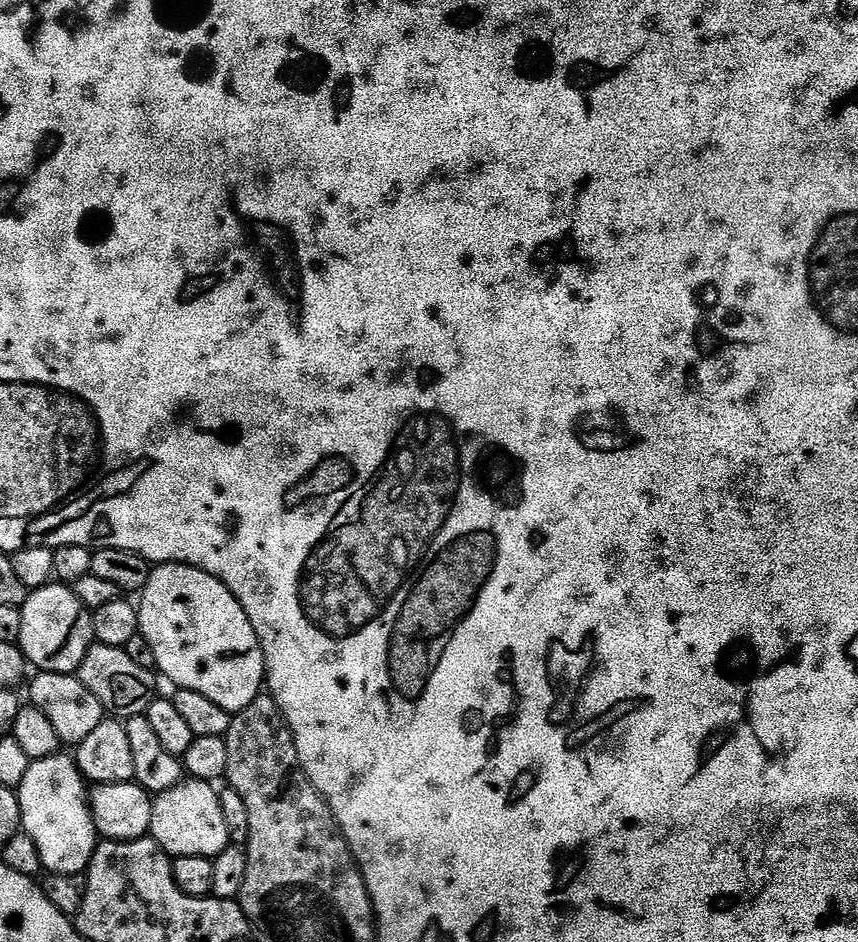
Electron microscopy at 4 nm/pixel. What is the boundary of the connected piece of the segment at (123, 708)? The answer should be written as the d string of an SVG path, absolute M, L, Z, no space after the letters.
M93 643L92 648L82 658L82 666L78 673L81 682L102 702L105 713L112 718L129 718L143 716L156 699L156 680L158 676L153 669L138 666L122 648Z

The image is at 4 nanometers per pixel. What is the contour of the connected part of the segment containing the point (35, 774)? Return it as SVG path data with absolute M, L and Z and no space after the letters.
M57 754L29 763L26 778L22 778L18 789L20 827L23 835L28 836L38 848L40 867L45 873L76 878L87 873L98 843L98 833L92 821L86 781L80 775L75 759L64 755Z

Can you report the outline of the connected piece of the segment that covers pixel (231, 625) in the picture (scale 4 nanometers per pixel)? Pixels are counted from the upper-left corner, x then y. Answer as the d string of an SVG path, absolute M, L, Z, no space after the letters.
M161 564L148 573L146 586L138 596L138 611L140 635L153 651L155 667L163 679L165 676L173 680L177 689L194 690L194 694L210 698L214 706L222 706L229 714L246 710L262 695L266 673L260 639L254 634L254 626L250 626L250 618L246 618L246 610L221 580L188 564Z

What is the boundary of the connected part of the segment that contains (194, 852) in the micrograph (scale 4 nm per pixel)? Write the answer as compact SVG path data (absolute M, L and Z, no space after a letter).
M185 779L166 792L157 795L152 801L152 826L151 839L156 839L156 848L161 852L167 852L169 857L178 856L206 856L215 858L222 854L222 850L229 847L226 820L220 806L219 791L209 781Z

